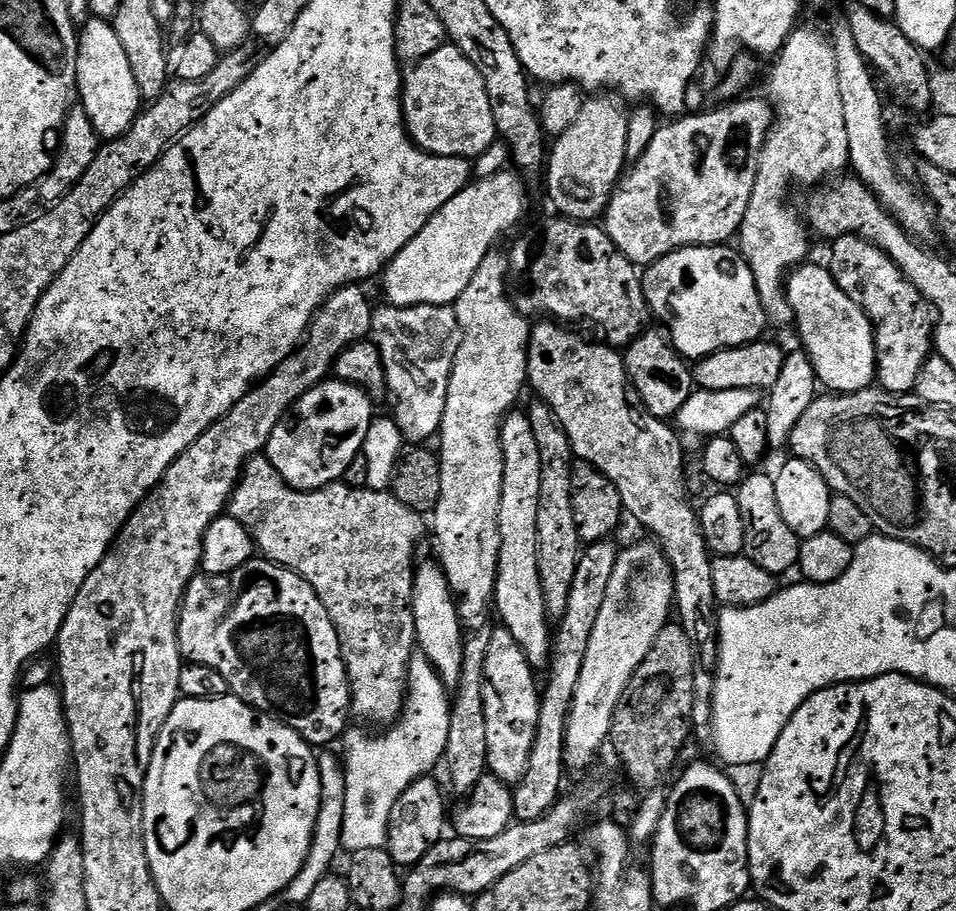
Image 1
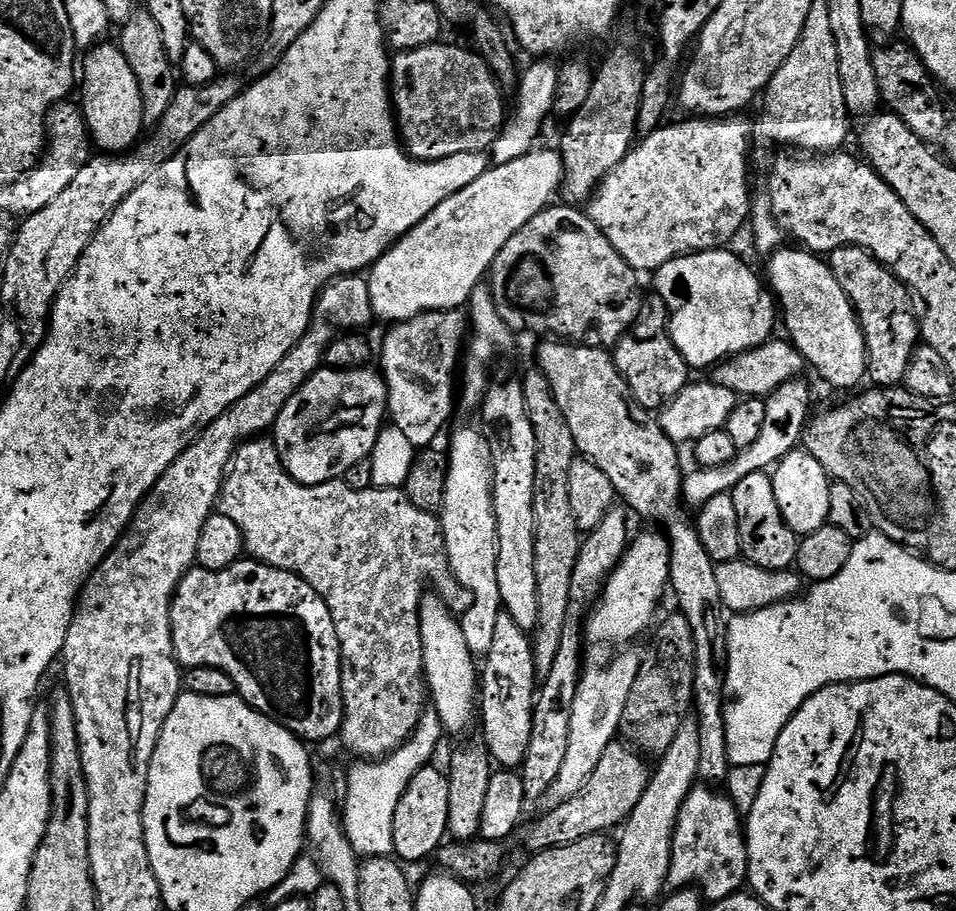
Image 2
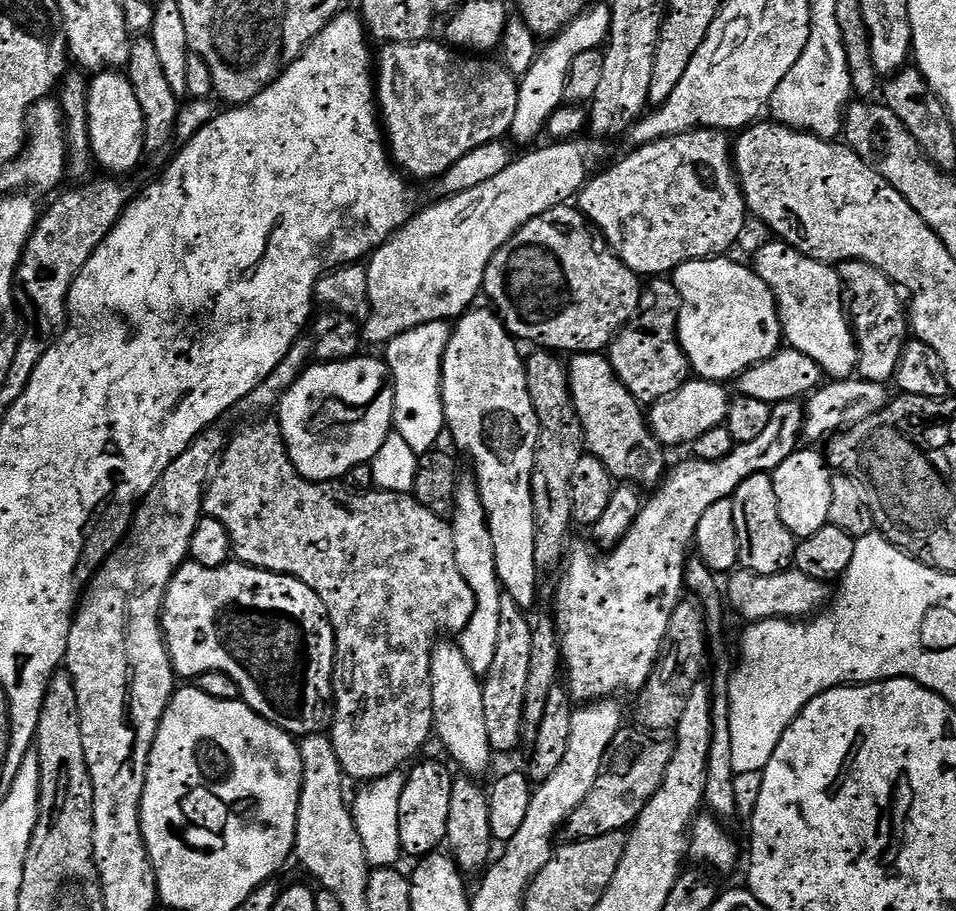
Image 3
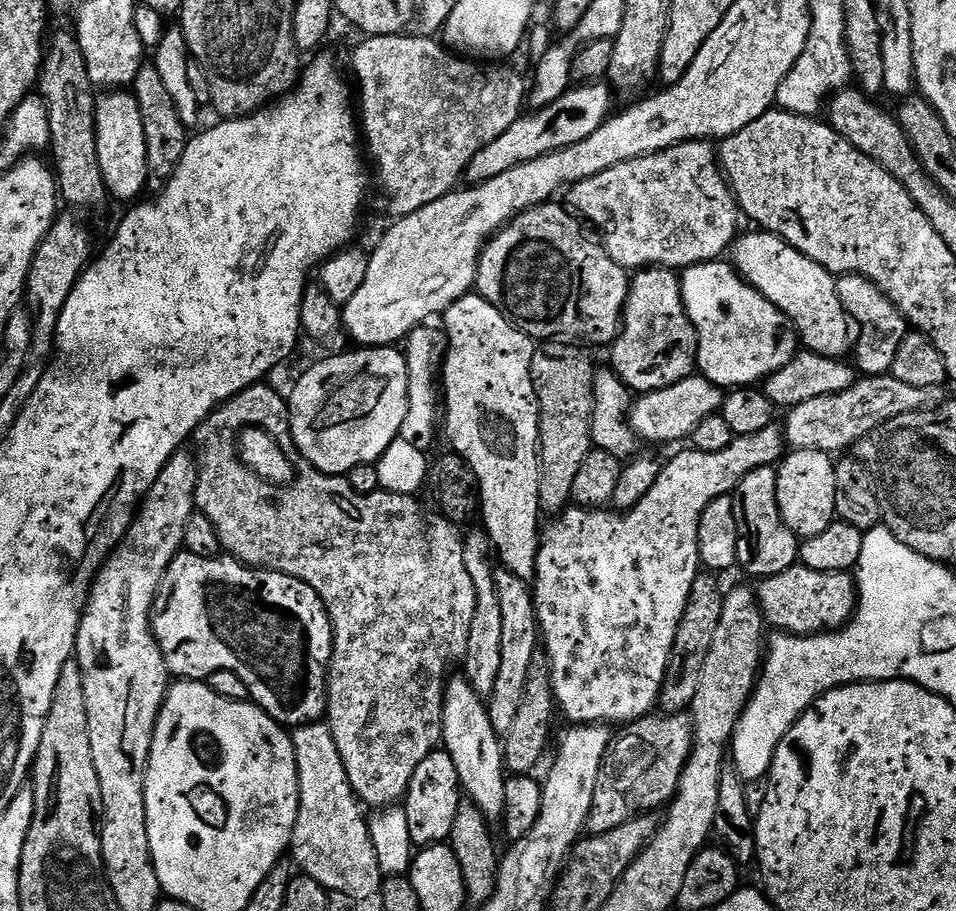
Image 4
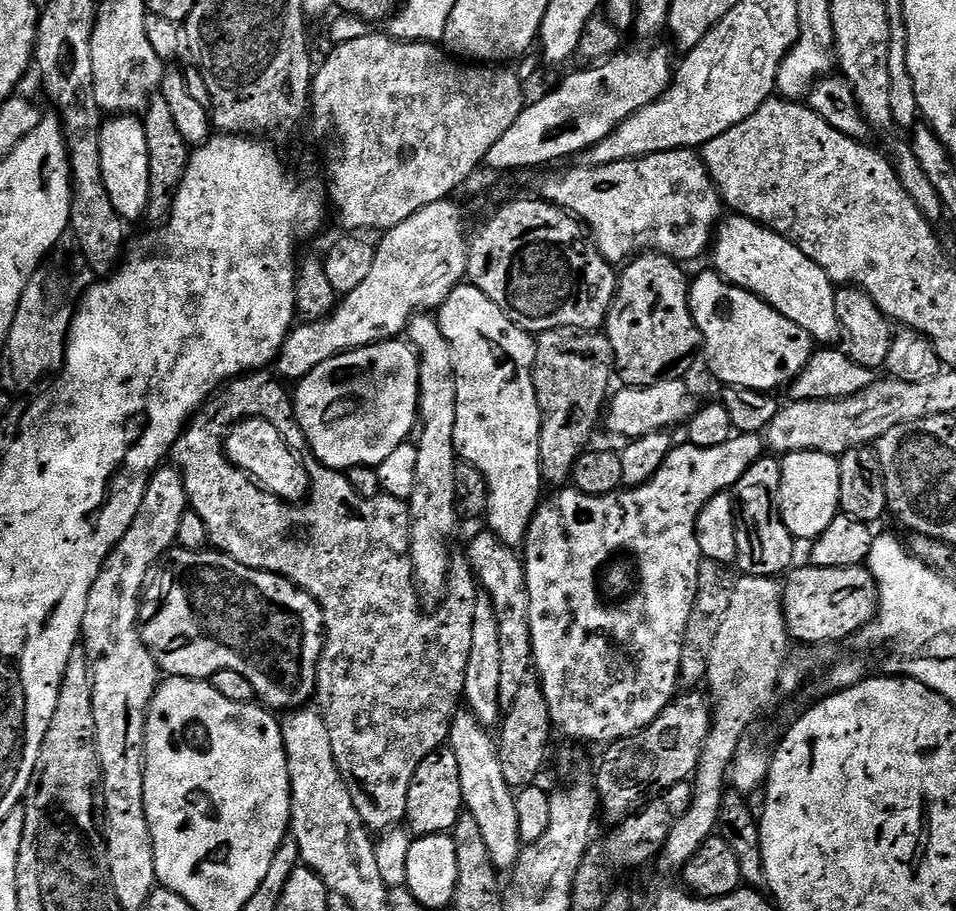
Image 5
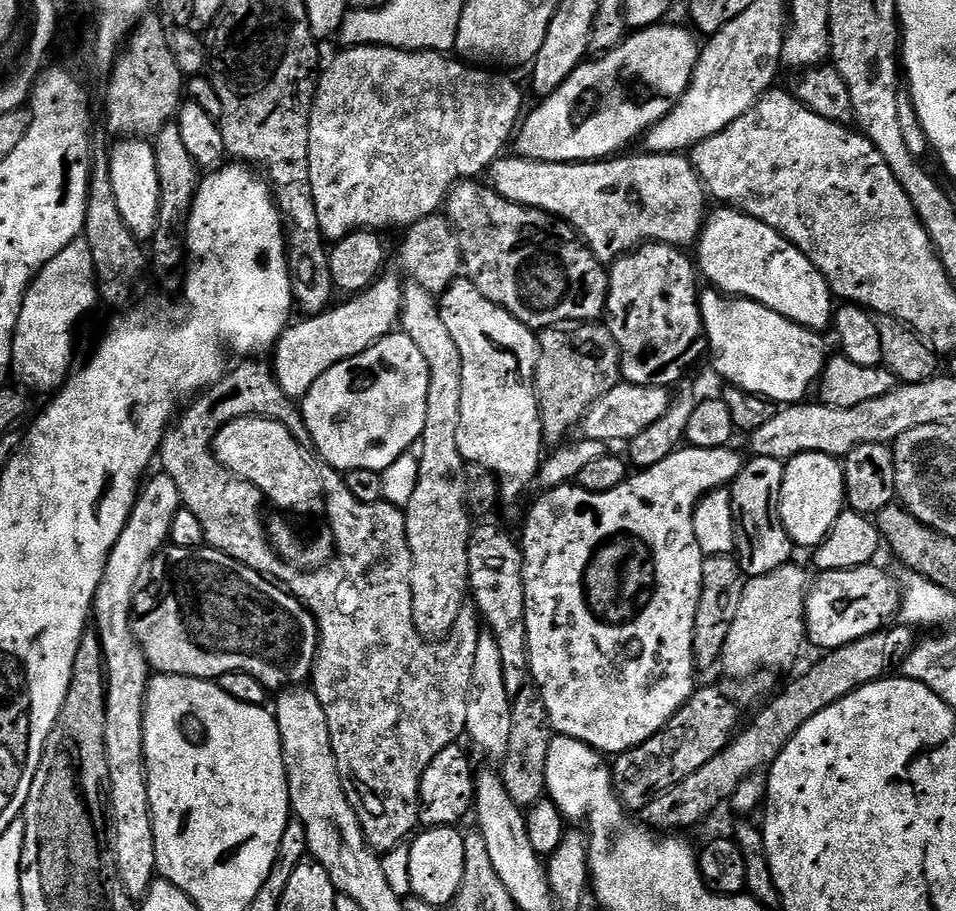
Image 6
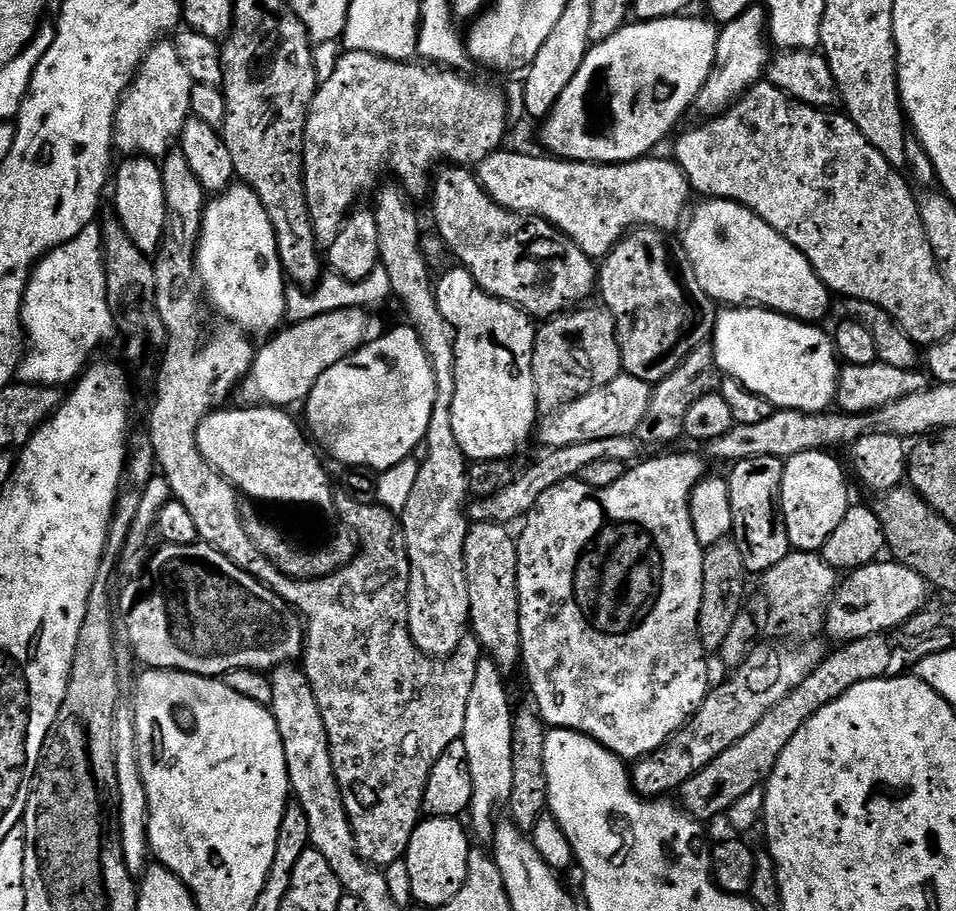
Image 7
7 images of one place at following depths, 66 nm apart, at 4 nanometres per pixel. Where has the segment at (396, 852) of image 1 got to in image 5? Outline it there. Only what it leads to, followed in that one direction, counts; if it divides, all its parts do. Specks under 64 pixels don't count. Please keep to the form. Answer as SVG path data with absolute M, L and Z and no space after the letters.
M445 746L426 754L422 766L414 770L410 794L406 798L406 828L413 837L443 836L451 833L458 818L465 815L462 798L462 777L458 775L458 758L454 758L451 747Z

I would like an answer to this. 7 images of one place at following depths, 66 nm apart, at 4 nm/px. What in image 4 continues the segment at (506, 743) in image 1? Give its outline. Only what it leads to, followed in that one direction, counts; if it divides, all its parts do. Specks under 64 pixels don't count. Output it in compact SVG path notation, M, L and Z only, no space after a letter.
M503 566L497 567L494 575L498 590L498 605L502 608L502 664L499 667L498 678L495 679L494 690L487 697L486 703L494 730L506 734L513 725L515 716L518 715L522 690L526 690L526 670L538 646L540 625L536 623L536 602L529 581L518 578L518 574L509 572Z

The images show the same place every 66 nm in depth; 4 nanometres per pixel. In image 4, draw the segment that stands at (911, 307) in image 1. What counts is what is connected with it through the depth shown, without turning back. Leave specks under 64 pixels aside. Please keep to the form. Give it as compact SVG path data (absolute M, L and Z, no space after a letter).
M842 276L836 280L838 298L842 302L844 312L848 315L854 329L854 364L864 376L882 376L891 373L894 366L894 354L898 354L898 346L902 346L910 325L904 319L899 308L896 308L878 286L874 286L865 276Z

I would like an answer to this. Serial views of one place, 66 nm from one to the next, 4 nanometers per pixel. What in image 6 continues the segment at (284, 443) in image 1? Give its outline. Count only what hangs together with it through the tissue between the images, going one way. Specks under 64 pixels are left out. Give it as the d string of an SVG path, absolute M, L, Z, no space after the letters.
M394 330L388 336L380 339L372 348L367 348L362 354L358 354L349 360L338 362L334 366L330 366L330 370L326 370L326 374L322 374L312 386L308 393L302 398L302 415L304 418L303 431L308 432L308 436L312 439L314 447L320 451L320 456L324 459L323 463L327 467L339 470L341 473L348 472L374 472L381 474L388 466L400 455L407 453L419 441L422 430L426 426L426 390L428 389L428 368L422 359L422 354L418 350L418 346L414 346L414 342L410 342L410 338L405 332Z

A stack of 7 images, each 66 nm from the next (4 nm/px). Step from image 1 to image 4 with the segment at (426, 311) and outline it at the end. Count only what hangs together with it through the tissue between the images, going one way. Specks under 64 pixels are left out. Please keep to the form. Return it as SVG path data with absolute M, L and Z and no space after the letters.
M433 326L416 328L408 336L404 344L404 353L407 358L407 414L400 438L423 451L429 451L436 438L436 424L438 422L438 375L447 353L448 337L443 329Z

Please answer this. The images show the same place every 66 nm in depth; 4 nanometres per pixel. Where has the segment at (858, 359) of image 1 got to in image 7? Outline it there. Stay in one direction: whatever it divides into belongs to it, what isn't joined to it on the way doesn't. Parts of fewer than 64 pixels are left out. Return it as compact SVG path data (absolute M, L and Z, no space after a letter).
M705 199L691 209L683 225L684 252L688 255L688 264L692 267L692 276L696 284L720 306L755 306L769 308L771 312L780 312L784 316L793 316L805 322L820 322L828 312L830 293L818 274L794 245L782 234L778 234L765 220L758 218L748 208L743 208L732 200Z

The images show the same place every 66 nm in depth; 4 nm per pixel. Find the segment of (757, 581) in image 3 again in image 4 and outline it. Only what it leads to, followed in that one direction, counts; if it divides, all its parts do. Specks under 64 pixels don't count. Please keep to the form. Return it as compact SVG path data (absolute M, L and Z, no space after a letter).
M799 562L782 574L763 577L757 584L760 585L755 585L754 591L765 621L781 633L793 636L815 636L817 632L844 627L852 619L858 603L856 577L852 572L815 572Z

